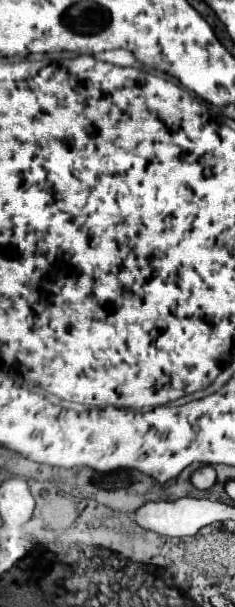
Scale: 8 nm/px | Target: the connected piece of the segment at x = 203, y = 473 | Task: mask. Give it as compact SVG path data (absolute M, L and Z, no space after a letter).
M202 466L196 472L192 472L190 482L198 488L198 490L210 490L216 482L216 472L212 466Z

